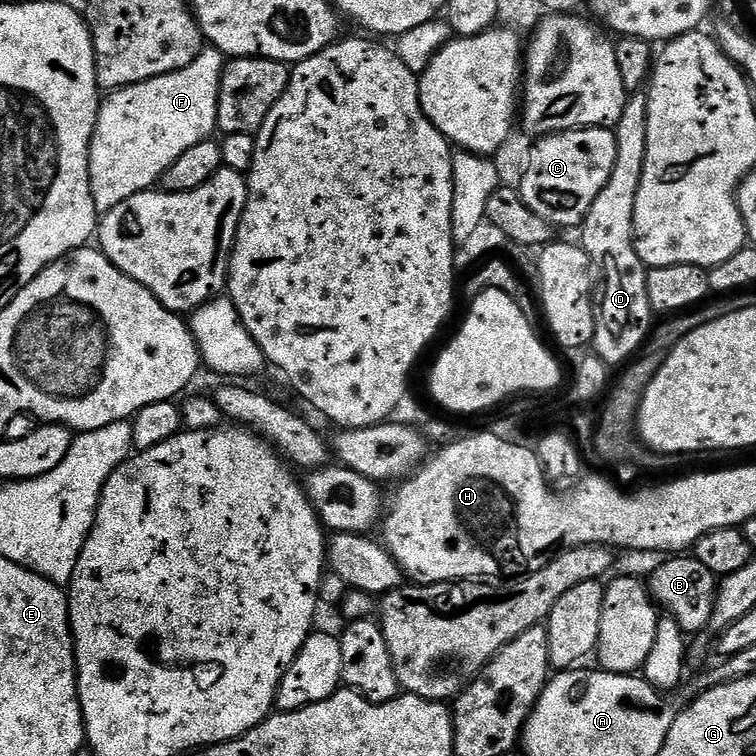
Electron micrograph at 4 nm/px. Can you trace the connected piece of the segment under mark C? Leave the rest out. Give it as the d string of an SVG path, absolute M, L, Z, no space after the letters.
M597 126L595 128L571 128L568 132L553 132L551 136L542 136L535 141L536 144L528 152L528 165L520 176L518 191L521 200L538 218L547 224L560 228L572 228L583 224L594 198L606 186L610 178L610 170L614 170L616 157L616 134L611 127Z

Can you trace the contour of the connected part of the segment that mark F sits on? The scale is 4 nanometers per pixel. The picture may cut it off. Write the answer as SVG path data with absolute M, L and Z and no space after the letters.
M211 46L205 47L182 70L150 78L146 82L115 89L103 101L92 135L92 157L88 173L97 213L109 212L114 206L159 185L161 178L198 142L217 131L218 94L226 57Z

